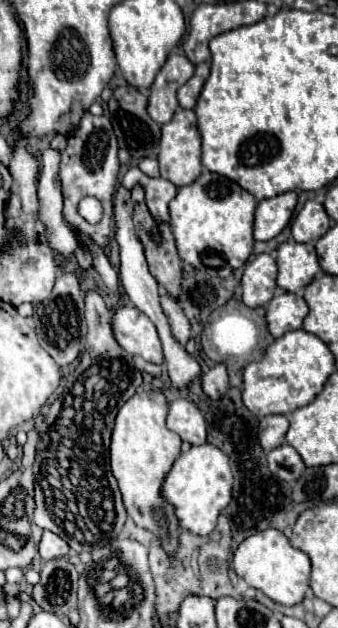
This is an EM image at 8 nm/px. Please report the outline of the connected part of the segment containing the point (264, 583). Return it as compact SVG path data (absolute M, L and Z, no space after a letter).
M275 528L245 538L233 554L233 568L237 576L243 578L249 586L261 590L273 602L283 606L299 604L305 598L305 592L309 590L309 574L311 574L309 556L299 548L293 548L285 538L285 534Z

